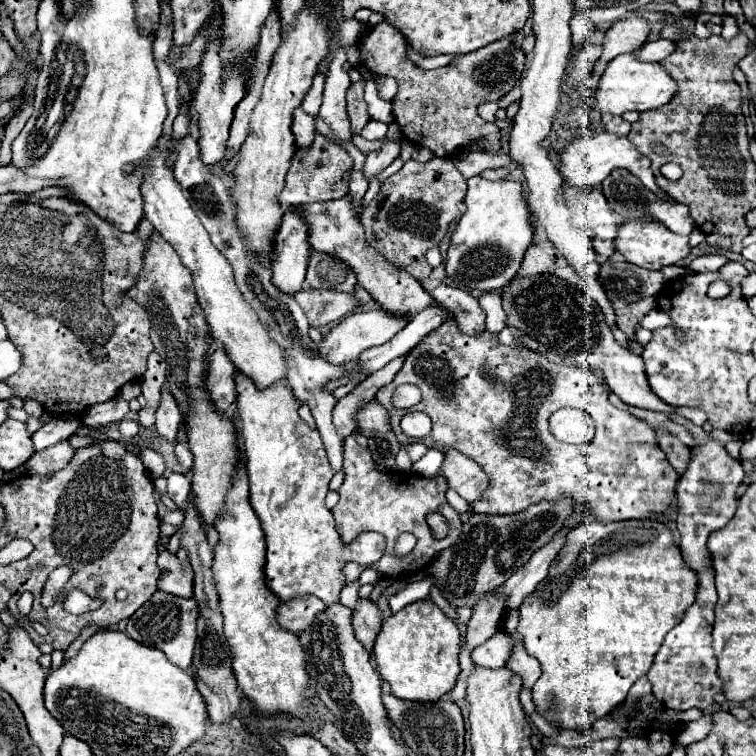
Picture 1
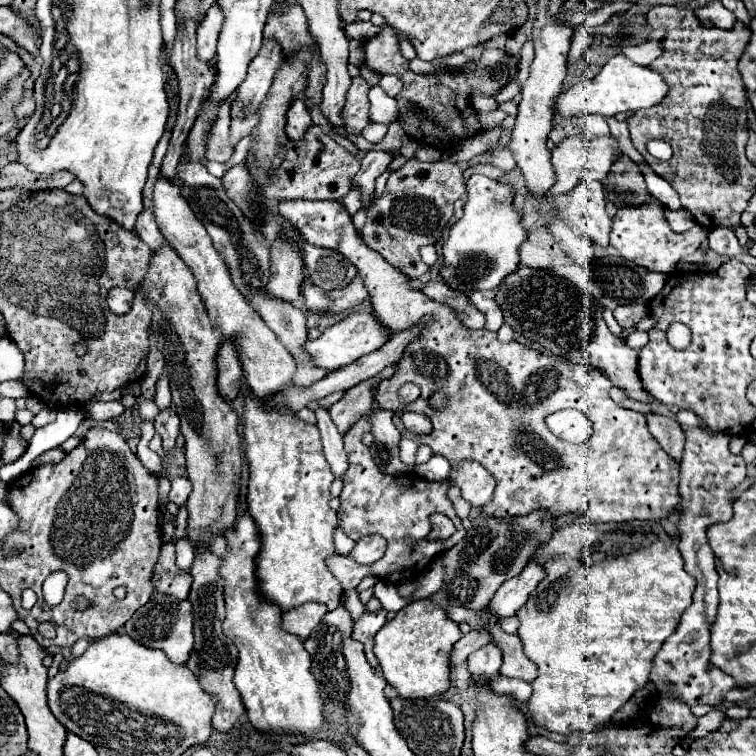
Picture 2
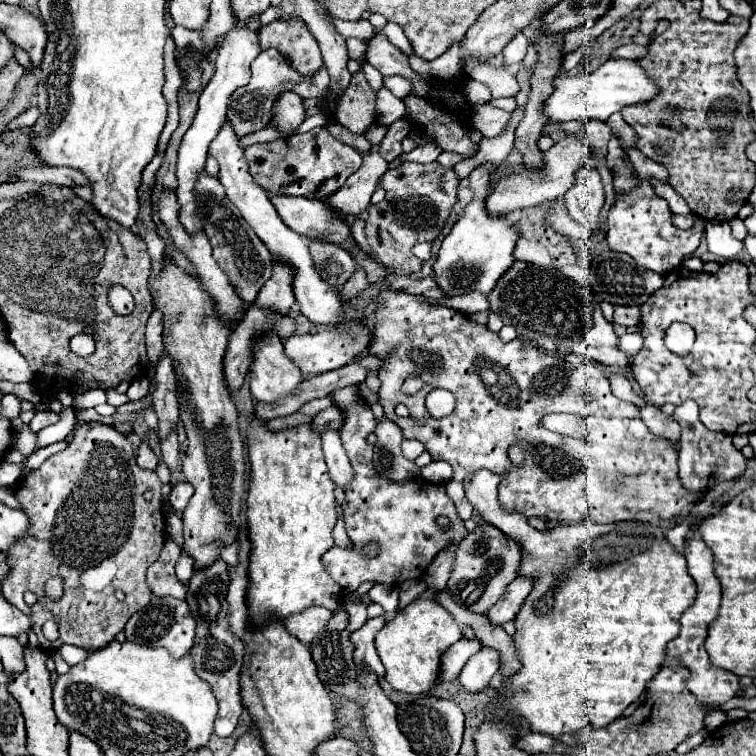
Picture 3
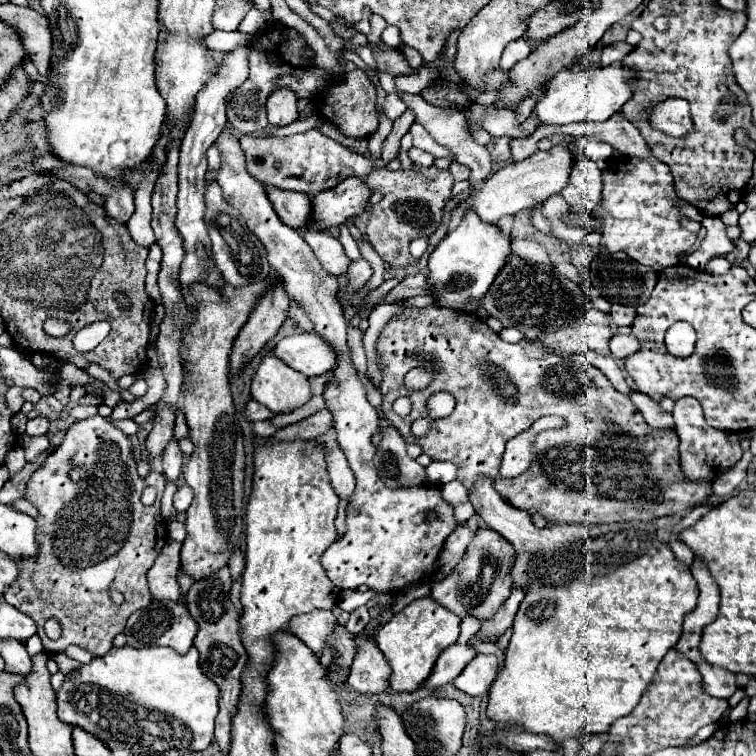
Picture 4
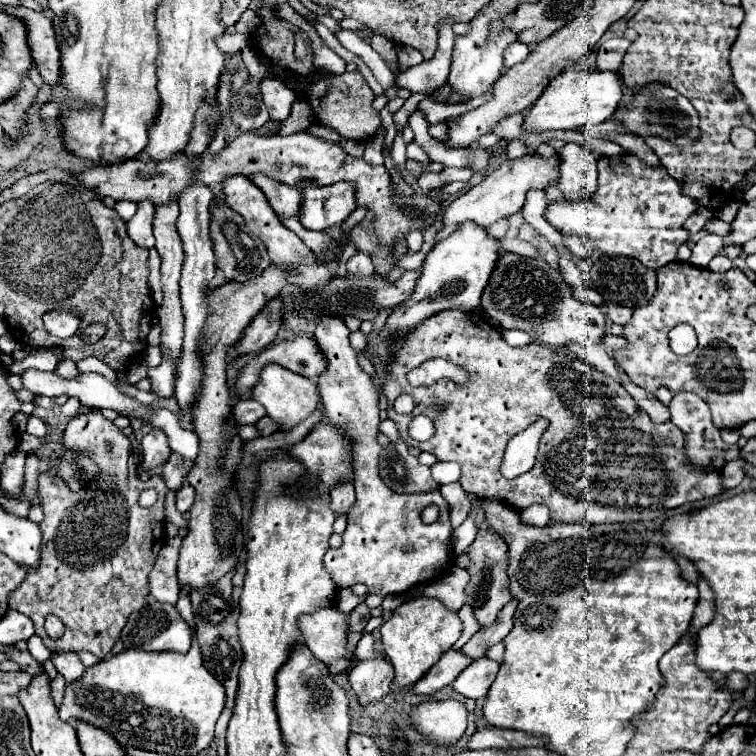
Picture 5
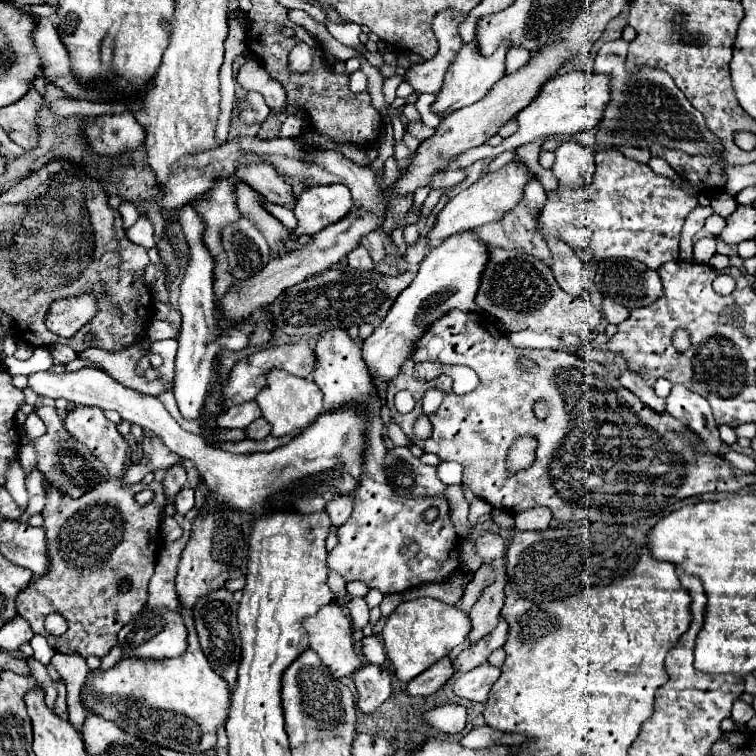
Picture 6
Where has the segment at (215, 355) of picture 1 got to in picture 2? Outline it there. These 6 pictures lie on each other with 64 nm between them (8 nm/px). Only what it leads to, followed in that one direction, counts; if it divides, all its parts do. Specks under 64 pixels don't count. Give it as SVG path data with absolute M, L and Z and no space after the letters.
M224 340L218 352L218 374L216 374L216 388L220 388L220 396L232 402L240 394L242 386L242 366L238 360L238 352L232 340Z

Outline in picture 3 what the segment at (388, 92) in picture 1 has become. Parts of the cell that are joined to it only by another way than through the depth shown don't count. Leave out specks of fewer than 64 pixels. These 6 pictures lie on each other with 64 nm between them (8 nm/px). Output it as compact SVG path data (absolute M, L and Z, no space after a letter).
M388 76L388 78L384 78L384 88L388 88L398 98L406 98L410 94L410 90L412 90L408 80L402 78L402 76Z

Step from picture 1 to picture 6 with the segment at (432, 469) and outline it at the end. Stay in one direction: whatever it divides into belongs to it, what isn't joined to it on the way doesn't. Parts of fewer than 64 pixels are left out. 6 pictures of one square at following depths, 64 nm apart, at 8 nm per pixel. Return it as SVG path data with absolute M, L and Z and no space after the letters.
M440 462L436 466L436 474L444 484L460 484L462 482L462 466L458 462Z

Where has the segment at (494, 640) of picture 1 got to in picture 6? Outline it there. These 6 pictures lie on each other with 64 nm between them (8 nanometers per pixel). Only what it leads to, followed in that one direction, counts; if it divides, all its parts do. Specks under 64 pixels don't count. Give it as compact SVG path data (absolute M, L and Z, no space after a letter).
M484 662L472 670L468 670L464 676L458 676L454 682L454 692L460 698L472 700L472 702L486 702L488 692L492 684L498 680L500 668Z

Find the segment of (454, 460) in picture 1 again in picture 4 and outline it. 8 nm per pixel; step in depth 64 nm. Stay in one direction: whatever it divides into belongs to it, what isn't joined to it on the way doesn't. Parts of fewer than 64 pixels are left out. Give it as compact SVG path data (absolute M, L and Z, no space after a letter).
M486 476L476 480L468 496L488 528L502 534L516 548L512 578L514 586L526 590L526 598L512 624L514 634L506 650L506 666L490 688L488 718L520 724L526 732L548 734L556 744L562 744L566 738L578 738L584 744L588 734L608 732L614 720L636 708L660 660L678 642L684 616L696 606L698 598L690 568L674 556L670 546L656 538L652 522L616 522L602 526L554 524L536 528L530 514L506 504Z

